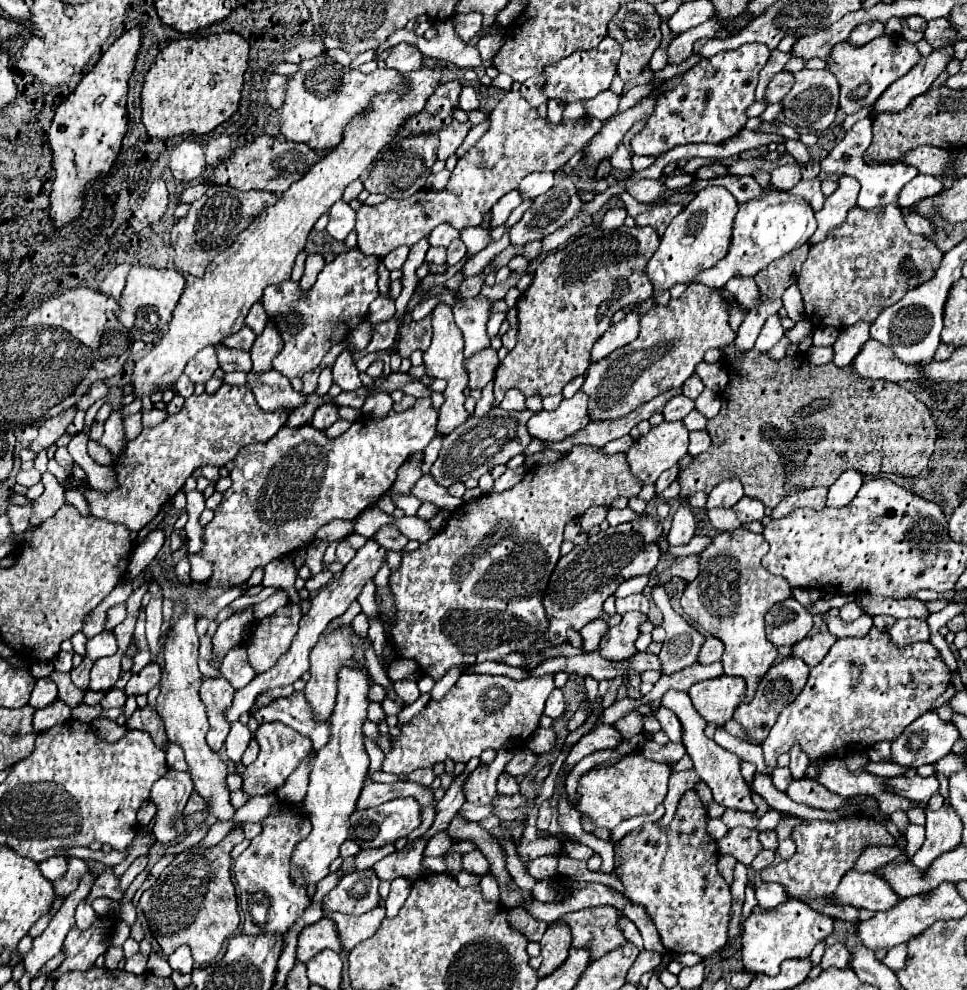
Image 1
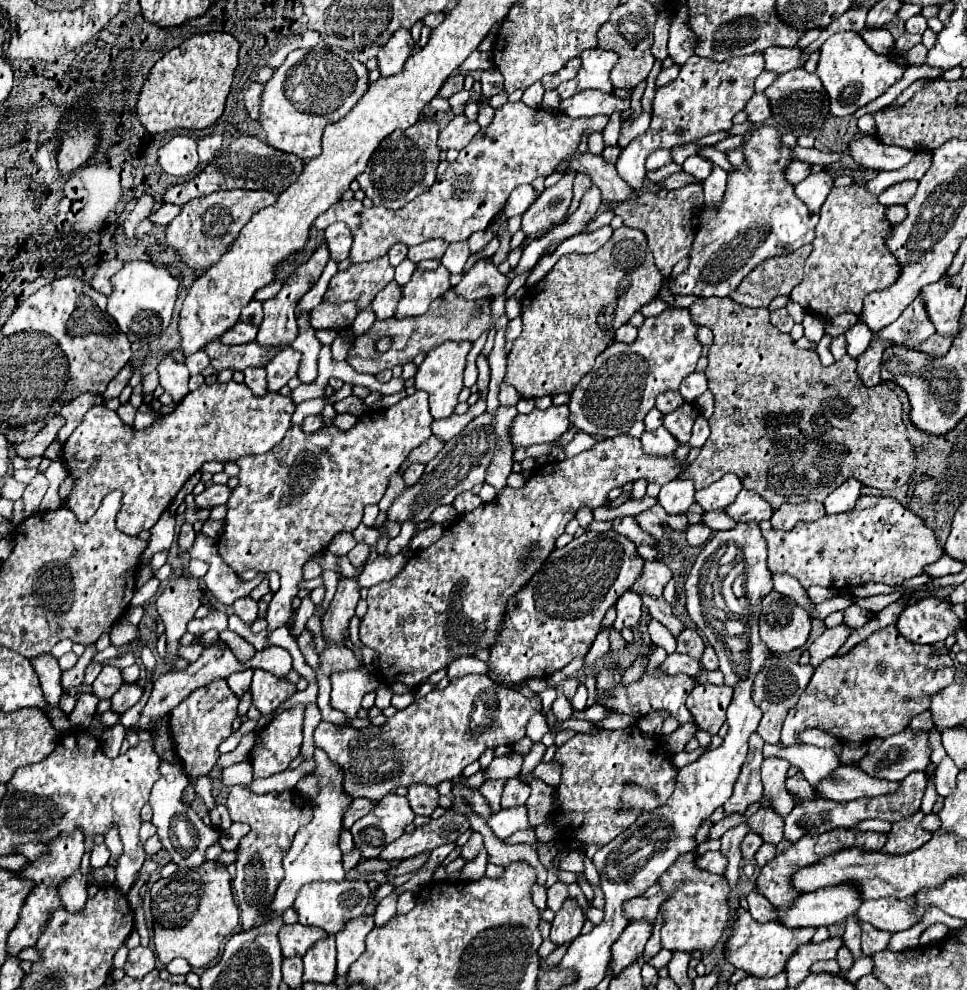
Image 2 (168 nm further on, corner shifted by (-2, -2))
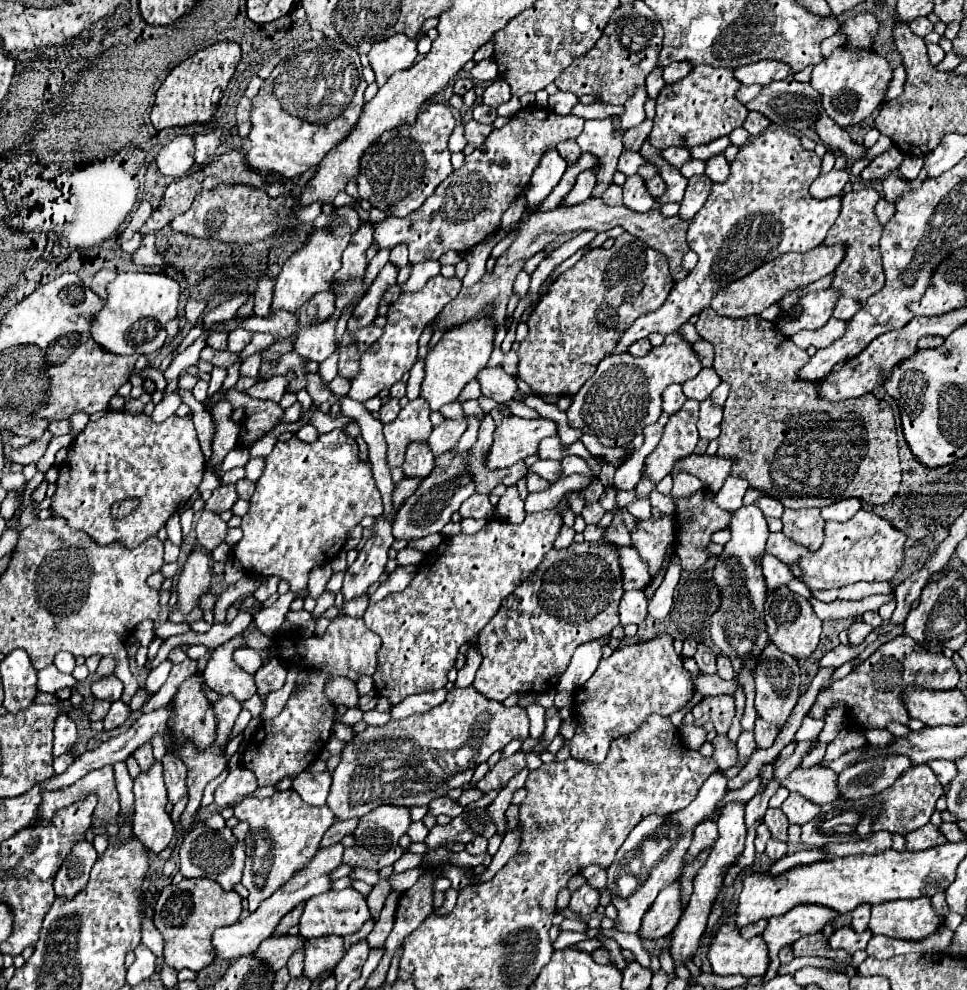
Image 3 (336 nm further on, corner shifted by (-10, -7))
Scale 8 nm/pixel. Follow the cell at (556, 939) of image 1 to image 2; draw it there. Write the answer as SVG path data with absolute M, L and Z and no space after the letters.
M567 898L565 904L563 904L563 908L555 914L549 940L555 946L563 946L563 944L571 942L573 938L577 938L581 934L583 922L585 922L585 916L583 916L577 900Z

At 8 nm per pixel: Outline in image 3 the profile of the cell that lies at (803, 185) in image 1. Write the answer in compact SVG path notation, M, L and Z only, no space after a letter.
M831 169L825 175L819 175L813 183L811 183L811 195L815 199L827 199L833 195L839 195L841 189L845 187L845 183L849 181L849 169Z

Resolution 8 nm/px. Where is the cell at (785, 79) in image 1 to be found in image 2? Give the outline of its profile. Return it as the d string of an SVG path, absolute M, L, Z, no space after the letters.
M765 92L755 94L755 96L747 102L745 112L747 112L749 120L755 122L755 124L767 120L767 118L771 116L771 106L769 106L769 98L765 98Z

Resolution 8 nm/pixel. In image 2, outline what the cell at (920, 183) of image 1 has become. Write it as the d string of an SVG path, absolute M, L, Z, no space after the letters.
M905 180L899 184L893 184L889 190L885 190L879 198L881 204L885 206L895 206L895 204L905 204L909 202L909 198L913 198L913 194L917 192L917 182Z

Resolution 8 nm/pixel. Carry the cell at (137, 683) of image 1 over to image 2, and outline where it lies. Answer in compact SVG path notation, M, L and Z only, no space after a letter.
M133 682L133 684L123 684L117 694L113 694L111 698L111 710L123 714L125 710L129 710L133 704L137 704L141 700L143 694L143 686Z

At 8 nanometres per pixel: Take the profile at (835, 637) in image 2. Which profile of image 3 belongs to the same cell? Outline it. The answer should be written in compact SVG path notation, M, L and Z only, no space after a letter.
M855 621L851 627L849 627L849 639L851 639L851 645L861 645L865 641L865 637L873 631L873 627L869 627L867 623L863 621Z

